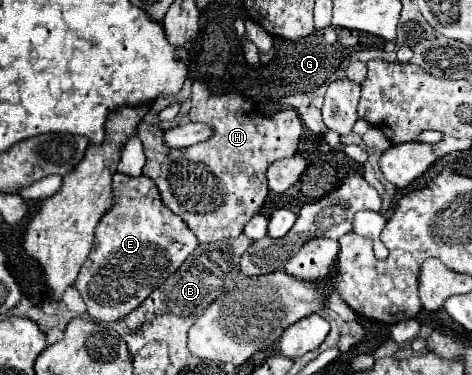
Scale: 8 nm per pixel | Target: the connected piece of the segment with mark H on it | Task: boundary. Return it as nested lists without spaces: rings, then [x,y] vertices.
[[[194,82],[192,86],[190,120],[212,124],[214,136],[182,150],[164,144],[164,130],[160,126],[140,124],[138,138],[146,152],[144,174],[156,182],[162,202],[188,224],[198,242],[210,244],[236,238],[268,196],[268,166],[274,160],[296,154],[302,120],[296,110],[284,110],[272,118],[264,118],[244,96],[210,94],[204,82]]]

